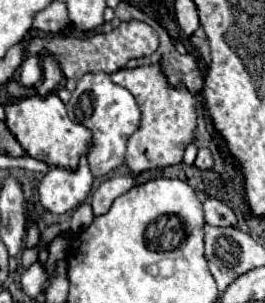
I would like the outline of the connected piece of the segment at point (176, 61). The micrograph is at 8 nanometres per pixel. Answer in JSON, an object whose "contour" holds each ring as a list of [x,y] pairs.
{"contour":[[[150,19],[150,25],[160,35],[160,47],[156,49],[154,55],[130,60],[126,67],[133,68],[160,62],[162,73],[168,77],[170,85],[173,87],[188,87],[193,94],[198,94],[202,89],[202,73],[200,73],[200,69],[196,65],[196,59],[192,55],[188,55],[188,53],[180,55],[174,49],[174,43],[172,43],[170,35],[166,33],[164,27],[158,25],[158,21]]]}

